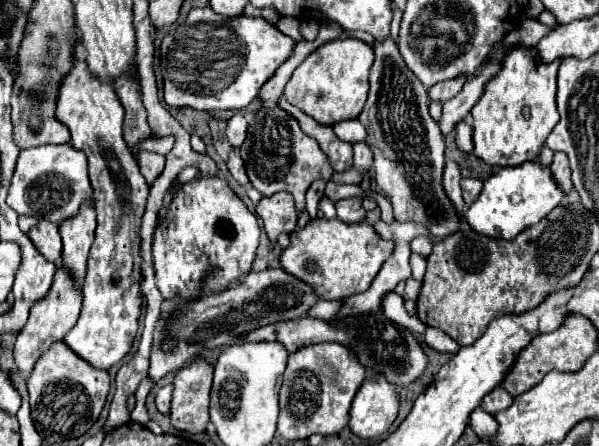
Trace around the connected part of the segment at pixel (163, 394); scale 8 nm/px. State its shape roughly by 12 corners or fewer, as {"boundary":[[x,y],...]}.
{"boundary":[[165,385],[157,393],[157,409],[169,413],[173,385]]}

